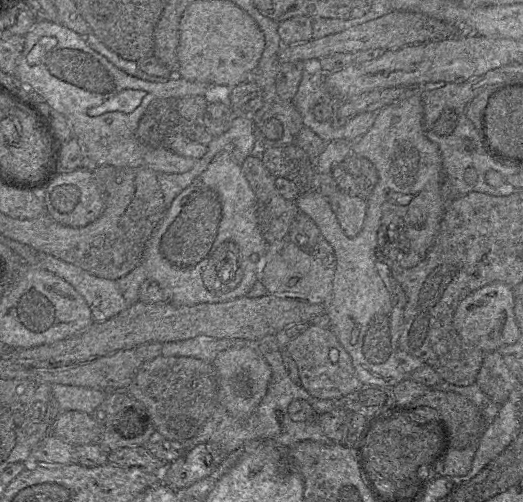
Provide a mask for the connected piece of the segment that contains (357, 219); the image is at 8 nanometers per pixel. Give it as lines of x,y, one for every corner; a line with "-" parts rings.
339,190
329,198
329,201
346,236
356,236
365,221
367,201
360,196
349,196

